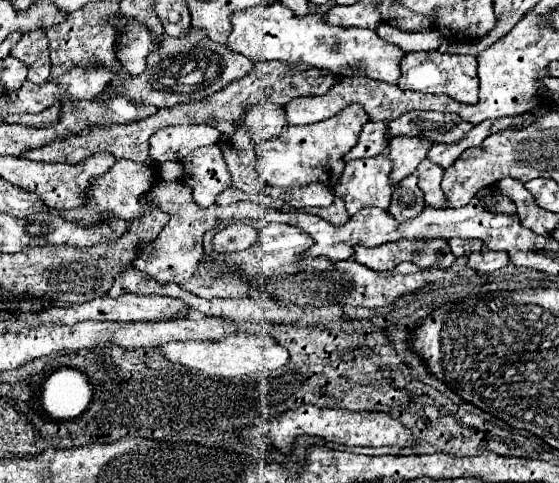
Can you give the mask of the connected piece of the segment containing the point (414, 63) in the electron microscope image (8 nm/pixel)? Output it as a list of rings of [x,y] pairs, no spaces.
[[[410,52],[400,60],[400,80],[398,86],[402,90],[414,92],[430,92],[430,94],[448,94],[458,102],[476,104],[478,102],[478,74],[476,74],[476,58],[464,54],[440,54],[432,52]]]

